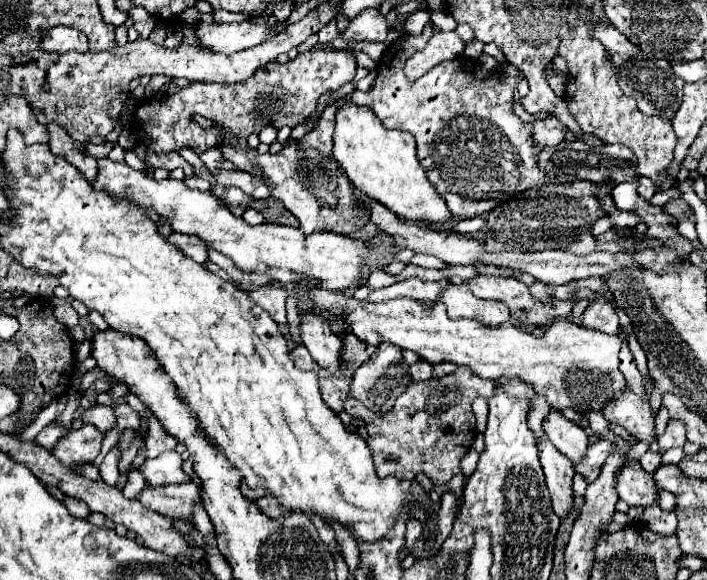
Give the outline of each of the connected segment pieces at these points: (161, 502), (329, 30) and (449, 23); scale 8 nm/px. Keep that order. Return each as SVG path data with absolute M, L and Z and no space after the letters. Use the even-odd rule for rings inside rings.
M169 484L169 486L147 486L139 500L145 508L159 512L161 516L175 520L193 516L193 506L201 502L201 486L199 484Z
M335 20L327 22L327 24L317 32L317 36L319 36L319 42L321 42L321 44L329 44L331 40L335 40L335 36L339 36L339 30L337 30L337 26L335 26Z
M431 12L431 22L439 28L439 30L455 30L457 22L447 14L447 12Z

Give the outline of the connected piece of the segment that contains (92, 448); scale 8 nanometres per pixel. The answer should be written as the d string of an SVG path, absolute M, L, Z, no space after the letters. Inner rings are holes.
M91 424L81 426L79 430L73 430L69 434L65 434L59 440L59 446L53 448L53 454L65 464L65 466L73 466L73 464L89 464L97 458L97 454L101 452L101 444L103 444L105 432L97 430Z

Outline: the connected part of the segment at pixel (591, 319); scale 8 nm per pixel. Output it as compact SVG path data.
M597 294L597 298L583 312L581 324L587 328L593 328L593 330L607 332L607 334L619 332L619 318L617 318L615 300L609 300L603 294Z

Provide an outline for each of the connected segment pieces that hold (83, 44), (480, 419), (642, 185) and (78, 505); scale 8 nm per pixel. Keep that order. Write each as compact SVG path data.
M57 26L43 36L43 50L87 50L87 36L79 30Z
M475 398L473 400L473 412L477 418L477 432L483 432L485 424L487 424L487 400L485 398Z
M640 177L638 192L645 200L650 201L651 196L656 192L655 182L650 178Z
M67 498L67 500L65 500L65 506L67 506L69 514L75 516L75 518L83 518L83 520L85 520L85 518L89 516L89 508L87 508L87 504L83 504L83 500Z

